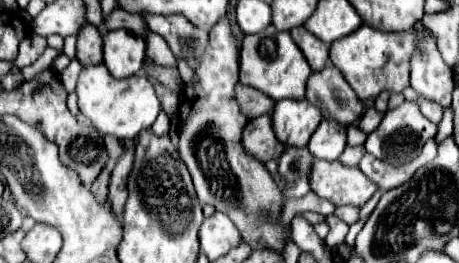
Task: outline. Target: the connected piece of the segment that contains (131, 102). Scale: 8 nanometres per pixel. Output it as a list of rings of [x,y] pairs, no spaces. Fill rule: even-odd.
[[[104,64],[84,66],[78,78],[76,94],[78,94],[78,108],[92,122],[92,126],[98,132],[116,136],[118,140],[136,138],[142,130],[154,124],[160,112],[160,102],[156,98],[154,86],[150,84],[144,72],[138,72],[136,76],[130,76],[124,80],[116,80],[110,76]]]

